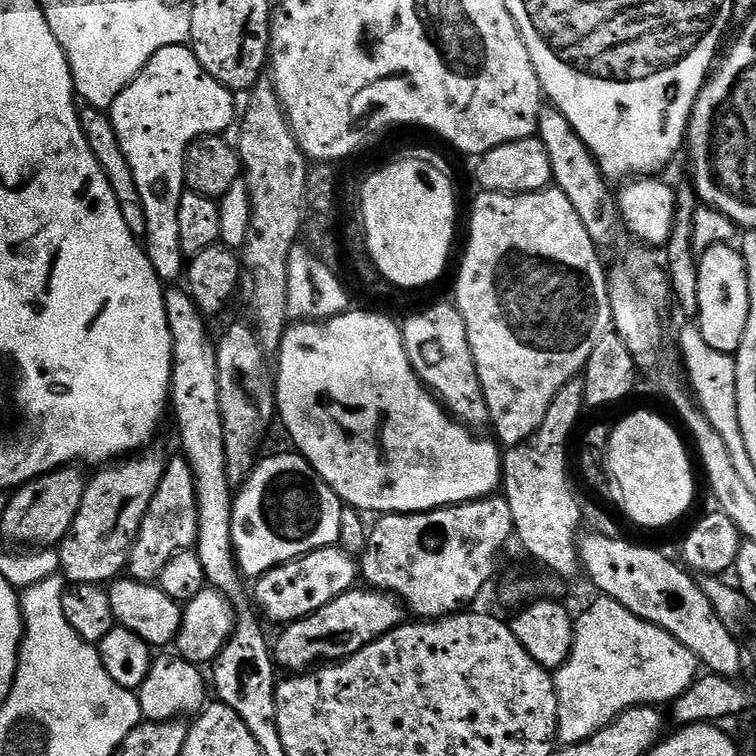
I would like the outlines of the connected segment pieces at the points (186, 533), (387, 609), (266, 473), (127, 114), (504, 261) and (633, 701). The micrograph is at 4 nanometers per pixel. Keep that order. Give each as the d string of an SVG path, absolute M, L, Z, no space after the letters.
M183 458L169 459L168 468L164 472L162 482L150 502L150 510L146 510L146 518L142 518L142 526L136 535L134 546L128 555L127 575L133 580L152 582L159 577L162 566L174 558L174 554L187 552L195 545L198 538L198 498L196 497L196 479L190 470L187 460Z
M353 590L334 598L322 610L310 614L306 618L294 621L287 625L280 636L280 641L274 644L274 659L281 669L285 668L288 674L303 674L315 669L321 662L339 662L347 656L358 654L367 644L373 644L379 636L385 636L392 629L400 627L406 616L406 609L395 596L379 590Z
M289 450L280 452L277 456L268 456L265 460L263 457L256 469L248 475L248 481L239 485L232 502L232 537L241 573L248 578L259 578L294 558L305 556L319 548L339 545L341 518L340 496L303 456Z
M179 44L166 46L146 62L146 66L118 94L118 98L110 109L112 125L118 134L118 142L122 146L122 154L126 154L126 162L130 162L130 170L134 170L134 182L138 182L138 194L142 194L142 206L146 210L146 234L142 238L142 247L148 253L154 270L164 282L176 282L185 275L186 257L182 250L182 238L178 238L178 206L182 202L186 185L184 182L184 155L188 147L199 136L223 134L237 119L233 93L222 86L198 62L191 47Z
M555 186L544 188L540 192L519 192L517 196L508 196L505 192L479 193L480 197L472 204L472 225L468 228L468 249L464 252L464 261L460 264L460 277L456 280L456 297L454 303L466 322L466 334L470 338L470 346L474 354L474 362L478 370L478 378L482 382L482 394L486 398L490 428L493 428L495 439L501 445L511 446L529 440L542 426L542 418L546 418L546 410L550 402L554 402L554 394L566 386L566 382L577 379L588 365L590 353L594 346L607 332L613 331L612 307L610 306L609 273L604 273L604 264L600 261L601 249L586 234L586 226L582 226L582 218L574 206L570 206L570 198L562 194Z
M607 598L596 599L600 600L575 617L576 636L568 661L554 672L558 694L556 739L561 745L586 742L631 708L667 705L698 679L697 658L682 642L630 614L626 606Z

